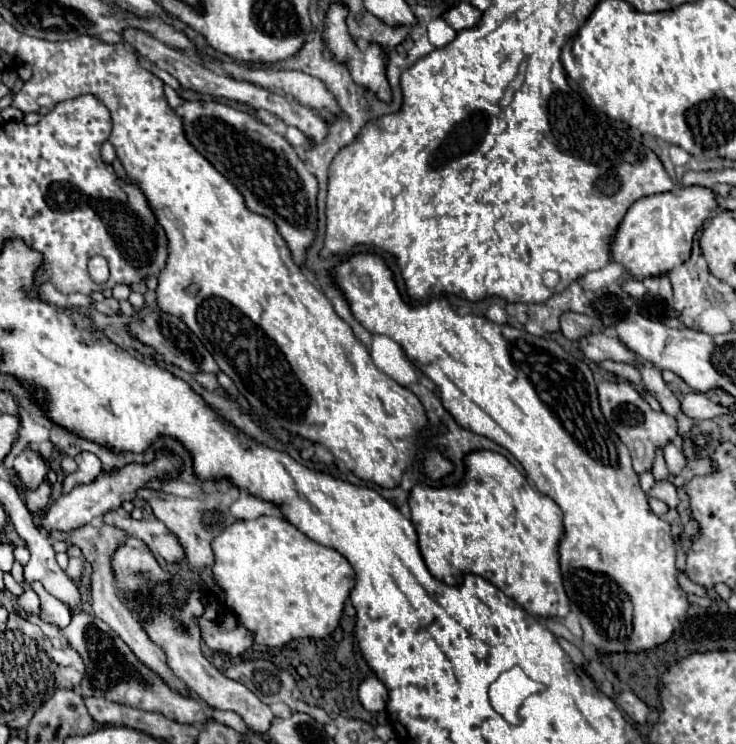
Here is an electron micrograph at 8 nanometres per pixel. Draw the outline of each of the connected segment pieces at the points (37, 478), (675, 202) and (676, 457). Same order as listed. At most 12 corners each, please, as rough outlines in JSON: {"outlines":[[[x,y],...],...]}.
{"outlines":[[[24,449],[14,469],[28,489],[46,479],[48,465],[40,453]],[[706,187],[642,197],[610,241],[632,279],[690,257],[712,211]],[[674,443],[666,445],[664,459],[672,477],[680,475],[686,457]]]}

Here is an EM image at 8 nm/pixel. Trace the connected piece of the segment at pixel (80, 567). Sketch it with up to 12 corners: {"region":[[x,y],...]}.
{"region":[[72,557],[66,573],[74,581],[82,579],[84,561]]}

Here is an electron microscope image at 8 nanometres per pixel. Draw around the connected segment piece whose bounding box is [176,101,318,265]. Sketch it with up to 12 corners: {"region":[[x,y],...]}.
{"region":[[218,101],[176,113],[188,141],[276,223],[302,265],[318,181],[260,119]]}

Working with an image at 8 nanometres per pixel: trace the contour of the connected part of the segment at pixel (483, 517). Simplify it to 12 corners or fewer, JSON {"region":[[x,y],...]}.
{"region":[[500,453],[416,485],[430,573],[566,617],[560,507]]}

